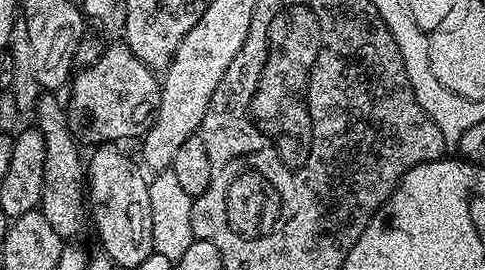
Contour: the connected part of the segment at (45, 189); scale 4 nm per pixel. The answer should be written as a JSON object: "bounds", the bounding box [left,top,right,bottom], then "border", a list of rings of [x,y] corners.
{"bounds":[33,93,89,241],"border":[[[51,93],[40,94],[33,110],[34,126],[45,141],[45,181],[41,185],[38,210],[63,240],[75,241],[89,223],[85,214],[85,159],[79,156],[80,144],[67,125],[67,107],[55,98]]]}

